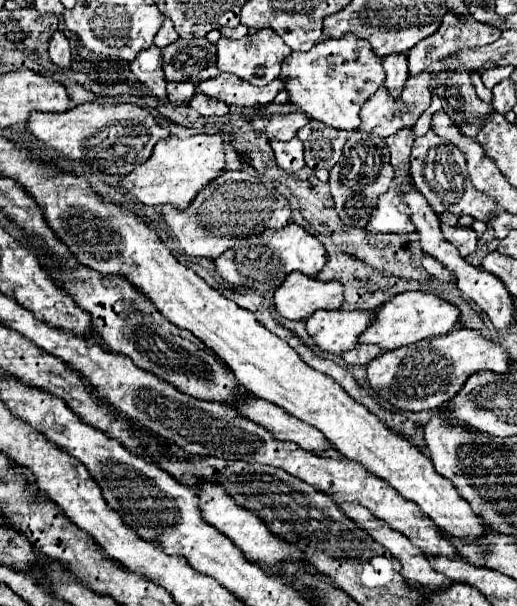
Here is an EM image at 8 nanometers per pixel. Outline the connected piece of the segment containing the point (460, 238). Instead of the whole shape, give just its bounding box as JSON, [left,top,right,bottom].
[441,223,479,257]

